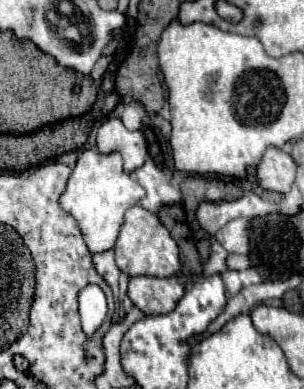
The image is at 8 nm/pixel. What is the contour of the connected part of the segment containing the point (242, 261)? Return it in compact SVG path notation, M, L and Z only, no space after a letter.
M228 254L226 266L230 270L246 270L250 266L250 260L248 260L248 256L242 256L242 254Z

